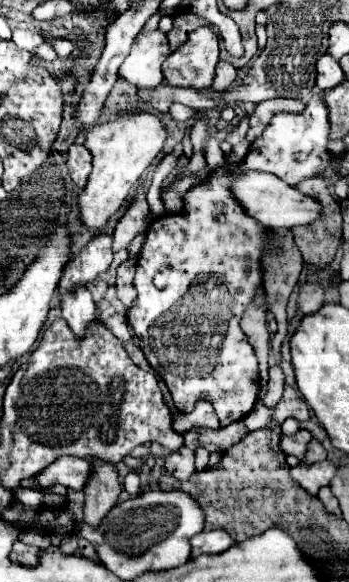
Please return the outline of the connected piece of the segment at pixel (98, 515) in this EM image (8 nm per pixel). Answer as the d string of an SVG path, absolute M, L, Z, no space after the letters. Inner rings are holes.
M93 460L93 474L83 492L85 492L83 522L87 522L89 526L97 526L119 500L121 484L117 480L117 468L107 462Z

